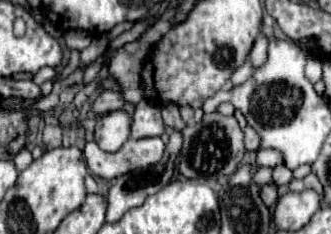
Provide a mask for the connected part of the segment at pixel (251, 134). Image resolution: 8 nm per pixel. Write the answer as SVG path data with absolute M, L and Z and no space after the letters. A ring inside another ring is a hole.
M245 127L245 149L247 151L257 151L259 149L259 143L261 143L261 137L257 135L257 131L253 127Z

